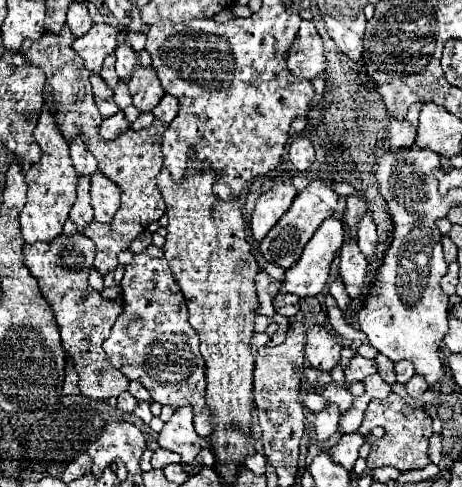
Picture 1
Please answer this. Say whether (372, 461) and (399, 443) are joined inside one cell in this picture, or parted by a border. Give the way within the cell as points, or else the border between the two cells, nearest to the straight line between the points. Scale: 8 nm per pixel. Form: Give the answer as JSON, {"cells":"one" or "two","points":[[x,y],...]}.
{"cells":"one","points":[[385,457]]}

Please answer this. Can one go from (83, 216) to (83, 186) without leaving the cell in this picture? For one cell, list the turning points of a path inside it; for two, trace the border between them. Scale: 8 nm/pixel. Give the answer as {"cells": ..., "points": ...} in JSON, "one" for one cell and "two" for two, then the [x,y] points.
{"cells":"one","points":[[87,209]]}

